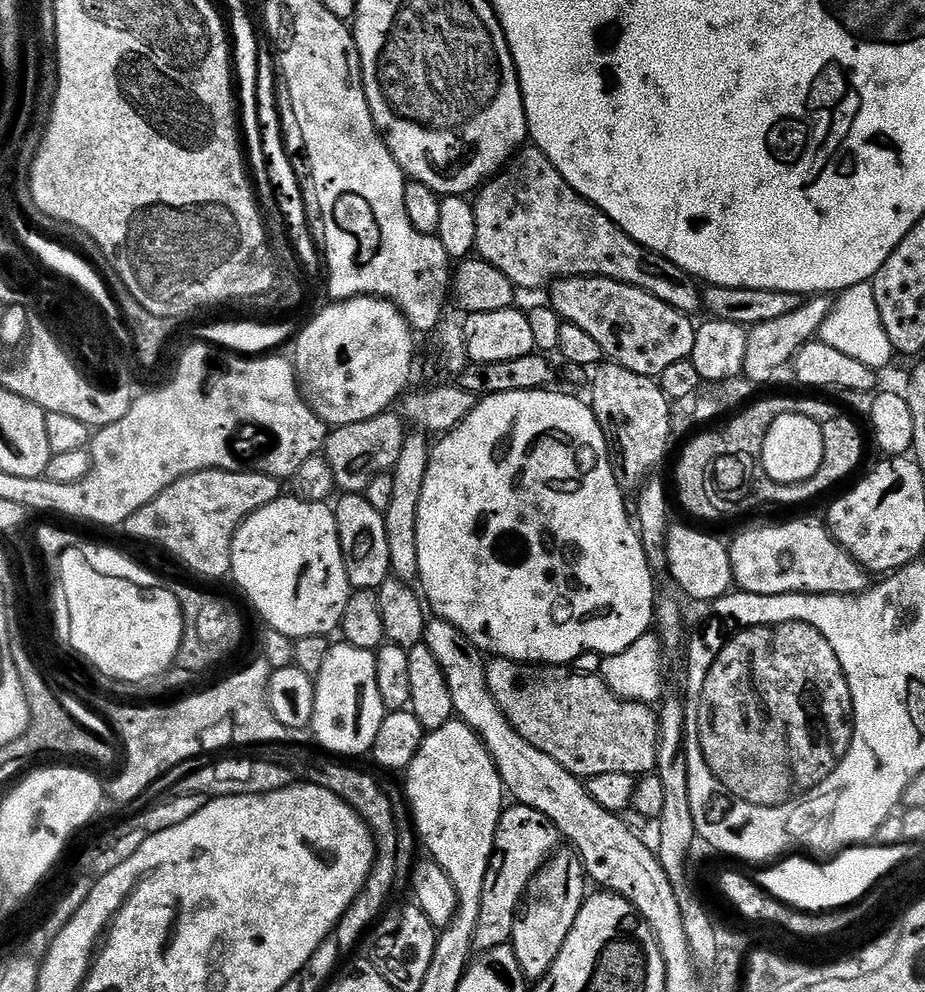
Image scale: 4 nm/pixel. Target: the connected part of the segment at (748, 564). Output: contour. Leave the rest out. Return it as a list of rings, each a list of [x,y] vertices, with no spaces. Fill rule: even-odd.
[[[792,520],[789,524],[772,524],[769,528],[748,528],[740,532],[727,549],[730,573],[737,589],[758,595],[784,595],[806,592],[813,596],[854,596],[869,587],[869,573],[849,556],[833,535],[808,520]]]

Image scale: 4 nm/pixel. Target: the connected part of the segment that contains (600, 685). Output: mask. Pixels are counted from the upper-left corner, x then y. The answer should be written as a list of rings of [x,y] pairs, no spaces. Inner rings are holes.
[[[501,659],[500,677],[491,681],[490,691],[510,726],[530,746],[558,762],[570,775],[591,778],[598,774],[626,774],[633,778],[656,768],[657,717],[652,708],[639,702],[625,702],[608,691],[599,675],[583,676],[564,666],[533,666]]]

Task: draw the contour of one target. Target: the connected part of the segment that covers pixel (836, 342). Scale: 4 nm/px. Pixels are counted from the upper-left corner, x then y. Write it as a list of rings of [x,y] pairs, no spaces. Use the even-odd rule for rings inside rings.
[[[858,283],[857,286],[847,288],[839,293],[835,300],[819,330],[819,341],[870,369],[879,370],[888,365],[896,351],[880,323],[871,283]]]

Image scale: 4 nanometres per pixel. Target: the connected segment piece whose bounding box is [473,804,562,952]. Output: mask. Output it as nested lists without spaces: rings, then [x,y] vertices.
[[[512,804],[501,813],[496,825],[491,860],[487,866],[486,878],[483,879],[479,918],[473,936],[473,945],[479,951],[495,951],[497,947],[509,943],[518,912],[515,909],[523,894],[525,897],[530,881],[558,850],[561,842],[560,831],[540,811]]]

